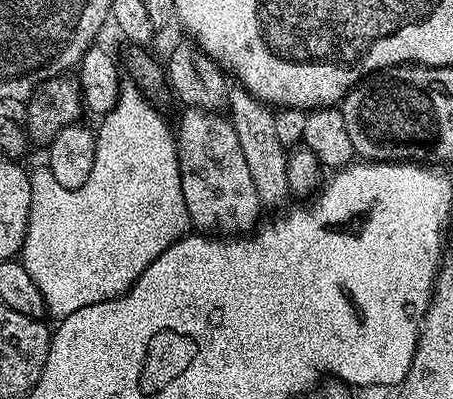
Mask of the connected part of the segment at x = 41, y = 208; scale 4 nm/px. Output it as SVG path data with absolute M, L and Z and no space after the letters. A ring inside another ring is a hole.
M130 80L125 82L121 83L118 91L118 102L112 108L112 112L101 115L99 122L102 123L96 126L96 137L94 139L96 160L92 160L92 172L88 172L88 180L84 180L84 184L80 184L80 188L69 190L63 188L60 184L56 184L49 165L42 164L35 170L31 169L29 171L32 204L28 212L28 228L22 241L20 261L22 267L28 272L28 276L32 276L32 280L36 280L36 288L40 288L40 296L44 296L46 314L49 317L54 317L54 320L72 316L72 312L76 312L88 304L111 302L112 299L125 294L130 289L131 284L144 272L144 268L148 268L148 264L152 264L152 260L156 260L156 256L160 256L160 252L164 252L178 239L185 238L191 229L190 213L184 204L184 188L180 188L180 164L178 163L178 144L175 131L172 129L171 123L170 126L166 123L165 116L149 102L151 99L143 93L141 87Z

